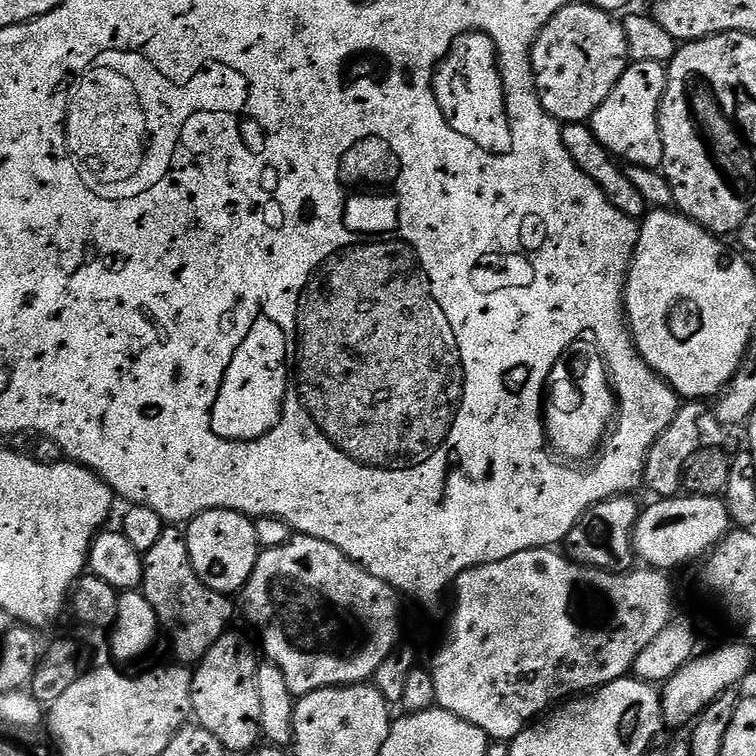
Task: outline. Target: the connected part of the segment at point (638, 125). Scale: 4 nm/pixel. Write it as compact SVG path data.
M632 62L618 78L618 86L610 90L610 98L598 106L590 127L594 138L617 161L637 164L643 168L659 169L662 158L662 134L658 126L658 114L662 94L668 81L667 67L658 62Z

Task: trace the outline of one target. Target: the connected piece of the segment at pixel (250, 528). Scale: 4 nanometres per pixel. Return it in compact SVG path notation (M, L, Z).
M206 510L187 521L186 535L190 562L206 586L215 592L236 594L244 587L262 551L256 525L242 512L234 510Z

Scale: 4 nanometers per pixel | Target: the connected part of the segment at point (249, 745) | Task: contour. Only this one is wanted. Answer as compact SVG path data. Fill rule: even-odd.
M229 630L199 661L192 678L192 711L200 727L210 730L229 752L251 753L261 743L258 702L258 648L240 632Z

